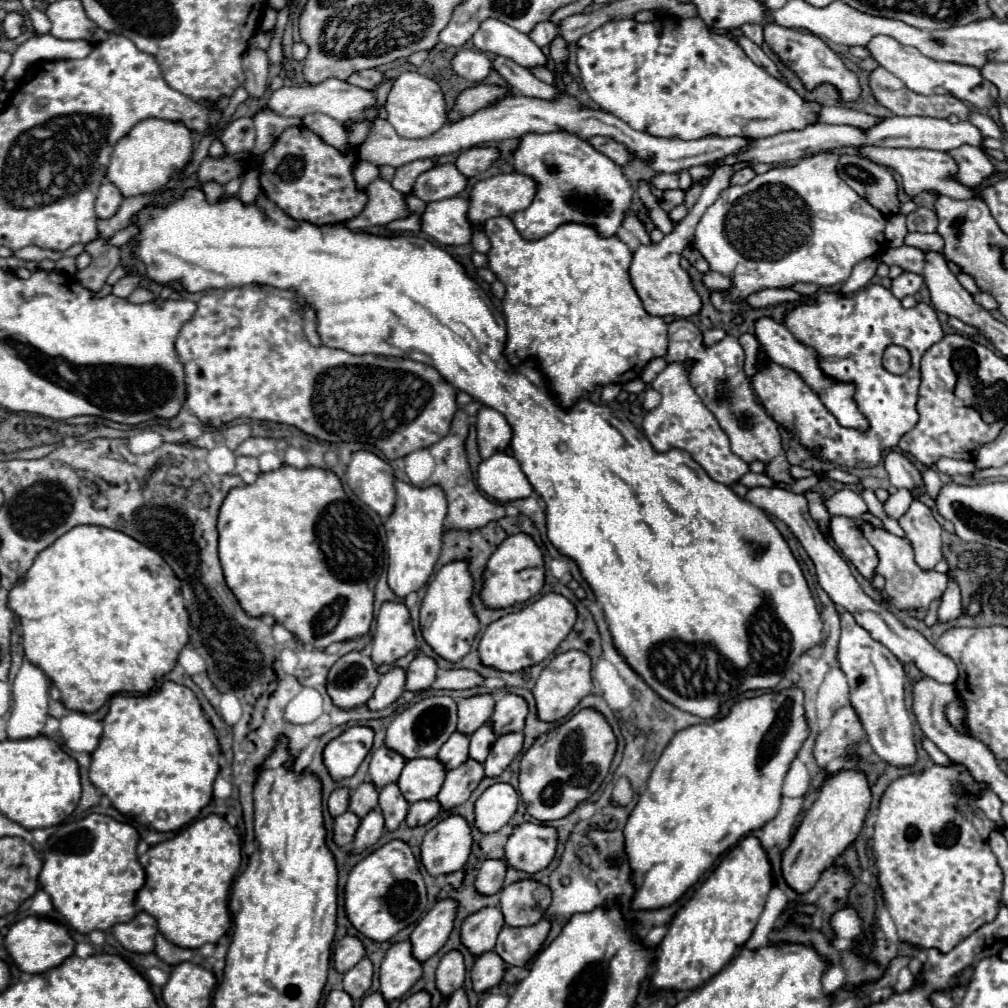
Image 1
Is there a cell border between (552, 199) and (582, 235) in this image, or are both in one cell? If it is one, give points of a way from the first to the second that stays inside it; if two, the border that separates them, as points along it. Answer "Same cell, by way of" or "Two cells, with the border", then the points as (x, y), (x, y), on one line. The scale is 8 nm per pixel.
Two cells, with the border (535, 240), (544, 238), (544, 236), (551, 234), (562, 224), (567, 223), (587, 224), (589, 227), (597, 228), (597, 233), (605, 237), (616, 235)

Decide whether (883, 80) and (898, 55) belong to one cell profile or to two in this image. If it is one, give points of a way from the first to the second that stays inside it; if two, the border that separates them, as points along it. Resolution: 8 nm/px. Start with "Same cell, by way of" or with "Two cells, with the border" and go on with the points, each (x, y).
Two cells, with the border (876, 65), (886, 68), (888, 72), (892, 72), (894, 76), (900, 78), (912, 92), (917, 92), (921, 95), (950, 95), (963, 102)

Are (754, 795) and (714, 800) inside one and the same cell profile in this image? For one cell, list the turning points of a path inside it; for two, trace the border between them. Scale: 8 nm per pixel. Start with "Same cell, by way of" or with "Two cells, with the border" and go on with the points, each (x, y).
Same cell, by way of (735, 810)

